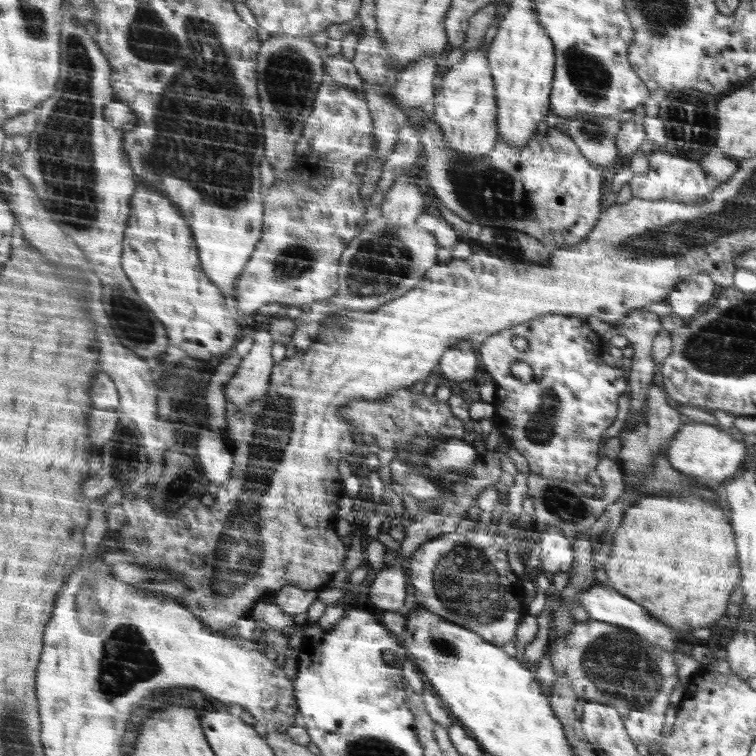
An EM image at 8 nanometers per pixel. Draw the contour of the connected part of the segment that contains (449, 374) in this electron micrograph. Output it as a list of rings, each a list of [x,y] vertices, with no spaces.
[[[468,341],[454,345],[446,349],[444,356],[440,360],[440,381],[450,382],[452,386],[460,384],[465,380],[472,380],[474,373],[480,365],[480,355],[478,350]]]

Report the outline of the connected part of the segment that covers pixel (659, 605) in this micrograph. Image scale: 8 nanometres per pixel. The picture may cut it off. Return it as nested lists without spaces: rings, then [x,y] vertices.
[[[700,495],[642,498],[627,508],[614,534],[614,548],[605,566],[610,586],[642,602],[666,626],[706,628],[724,616],[730,594],[738,586],[734,536],[720,506],[704,502]]]

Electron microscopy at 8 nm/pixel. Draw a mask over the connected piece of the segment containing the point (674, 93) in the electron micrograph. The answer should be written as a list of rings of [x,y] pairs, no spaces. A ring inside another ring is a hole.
[[[694,88],[672,89],[659,104],[658,118],[664,123],[666,146],[663,150],[692,161],[704,158],[716,145],[719,119],[716,104],[720,97]]]

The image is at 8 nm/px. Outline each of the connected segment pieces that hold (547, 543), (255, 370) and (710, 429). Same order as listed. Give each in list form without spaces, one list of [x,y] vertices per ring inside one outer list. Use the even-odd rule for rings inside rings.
[[[550,527],[544,534],[540,534],[540,548],[535,550],[540,552],[537,554],[542,558],[540,570],[545,573],[550,572],[553,575],[557,572],[568,572],[572,566],[572,546],[566,536],[556,527]]]
[[[258,330],[252,350],[242,357],[238,369],[223,386],[225,399],[238,408],[246,408],[250,402],[266,396],[274,364],[272,338],[268,330]]]
[[[691,421],[681,424],[681,427],[672,436],[669,446],[669,462],[675,470],[682,472],[700,481],[721,483],[728,482],[730,476],[738,474],[744,468],[744,462],[750,458],[750,450],[742,444],[742,440],[734,440],[722,428],[712,426],[710,423]]]

